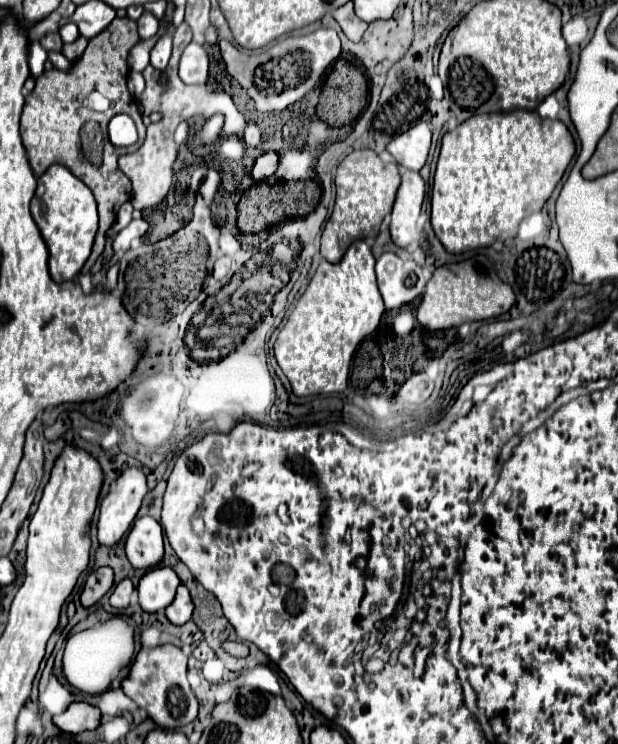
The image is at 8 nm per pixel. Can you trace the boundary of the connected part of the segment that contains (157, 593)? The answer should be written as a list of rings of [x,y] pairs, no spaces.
[[[169,567],[151,569],[139,581],[139,587],[137,587],[139,605],[143,607],[143,611],[149,611],[149,613],[165,609],[175,597],[175,591],[179,585],[181,581],[173,569]]]

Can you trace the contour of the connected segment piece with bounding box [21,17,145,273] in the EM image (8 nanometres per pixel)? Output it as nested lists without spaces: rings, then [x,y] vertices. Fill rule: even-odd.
[[[115,17],[109,27],[105,27],[99,35],[89,39],[85,53],[81,55],[79,61],[73,63],[69,71],[59,71],[59,69],[45,71],[37,79],[35,89],[25,97],[25,107],[21,115],[21,125],[23,125],[21,139],[23,139],[23,147],[27,151],[27,159],[29,159],[29,165],[35,177],[43,175],[49,169],[49,165],[55,165],[55,163],[65,165],[67,169],[71,169],[75,177],[79,177],[93,191],[97,205],[99,205],[99,229],[97,229],[91,257],[87,259],[83,273],[89,273],[93,263],[103,253],[105,235],[115,223],[119,207],[131,199],[131,181],[127,179],[123,171],[119,171],[117,157],[123,153],[137,151],[145,139],[145,125],[141,121],[141,113],[137,109],[137,103],[127,91],[127,75],[129,75],[127,57],[129,57],[129,51],[139,41],[141,39],[137,33],[137,23],[127,17],[123,19]],[[93,91],[101,91],[109,99],[107,111],[95,113],[83,107],[83,99]],[[119,113],[127,113],[135,121],[137,131],[139,131],[139,139],[135,145],[129,145],[129,147],[111,145],[109,135],[107,135],[107,125],[111,117]],[[91,121],[99,125],[101,135],[99,133],[83,135],[83,127]],[[79,153],[83,153],[83,159],[79,159]]]

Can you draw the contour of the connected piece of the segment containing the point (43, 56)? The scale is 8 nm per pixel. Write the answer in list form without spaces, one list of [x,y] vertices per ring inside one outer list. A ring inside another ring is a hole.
[[[33,41],[29,47],[29,67],[33,77],[39,77],[45,71],[45,61],[47,61],[47,51],[43,51],[39,41]]]

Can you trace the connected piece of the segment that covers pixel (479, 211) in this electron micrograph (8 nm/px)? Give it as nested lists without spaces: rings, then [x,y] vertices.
[[[507,111],[473,115],[443,135],[431,191],[431,227],[449,253],[487,247],[517,235],[519,223],[539,211],[561,181],[575,155],[575,141],[559,119],[543,119],[537,111]]]

